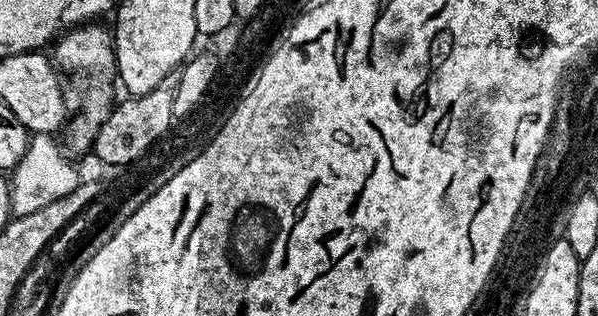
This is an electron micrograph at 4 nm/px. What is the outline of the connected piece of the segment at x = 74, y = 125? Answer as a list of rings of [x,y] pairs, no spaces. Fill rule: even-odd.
[[[91,21],[85,25],[71,27],[65,33],[57,36],[53,44],[54,55],[52,59],[63,72],[78,78],[78,87],[82,96],[78,99],[78,112],[69,116],[65,124],[66,143],[64,147],[71,156],[82,155],[91,150],[97,131],[109,117],[111,108],[116,103],[113,83],[116,83],[116,64],[114,61],[114,40],[111,32],[97,27],[97,22]],[[58,43],[58,44],[57,44]],[[62,67],[63,68],[62,68]],[[74,154],[74,155],[73,155]]]

